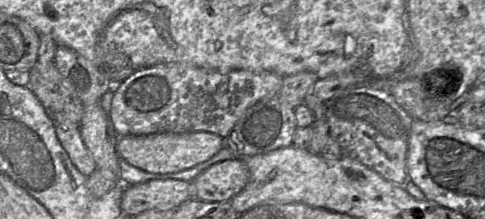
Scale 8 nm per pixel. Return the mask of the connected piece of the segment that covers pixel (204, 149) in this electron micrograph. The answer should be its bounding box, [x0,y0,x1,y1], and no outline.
[116,131,224,173]

